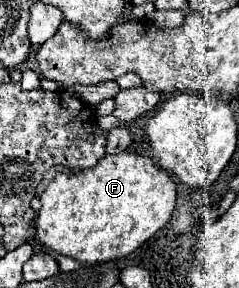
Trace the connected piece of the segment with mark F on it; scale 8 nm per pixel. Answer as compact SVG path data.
M124 151L118 155L104 155L90 169L80 169L76 173L56 173L52 183L40 195L40 201L42 209L36 219L36 237L50 251L82 263L104 263L128 257L168 223L176 205L176 183L150 157Z

